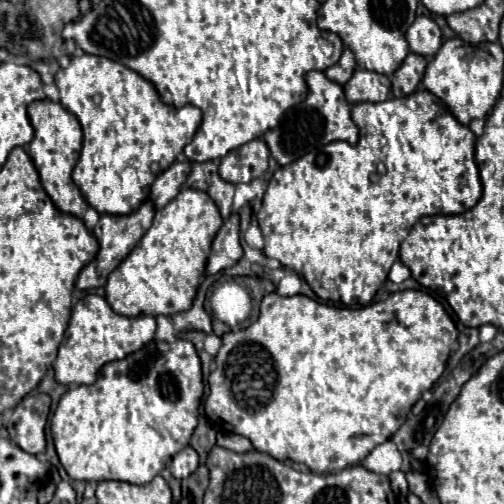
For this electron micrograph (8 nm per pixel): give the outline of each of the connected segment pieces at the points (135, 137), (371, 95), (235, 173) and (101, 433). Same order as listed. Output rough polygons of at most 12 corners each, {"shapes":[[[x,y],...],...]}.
{"shapes":[[[85,53],[54,78],[80,120],[72,172],[100,214],[134,212],[202,112]],[[358,68],[344,84],[346,100],[384,102],[390,78]],[[262,138],[228,152],[220,176],[250,182],[268,170]],[[152,340],[64,392],[72,480],[148,484],[204,394],[186,340]]]}

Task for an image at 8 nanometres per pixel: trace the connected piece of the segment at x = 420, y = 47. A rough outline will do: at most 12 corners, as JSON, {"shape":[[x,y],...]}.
{"shape":[[428,16],[406,32],[410,50],[432,58],[442,44],[440,28]]}

